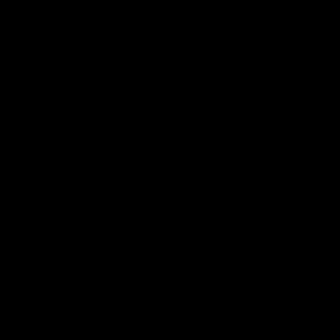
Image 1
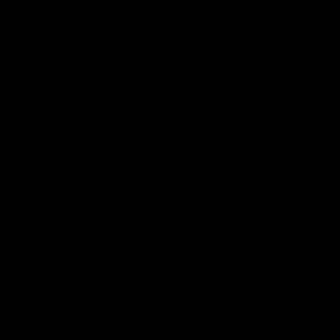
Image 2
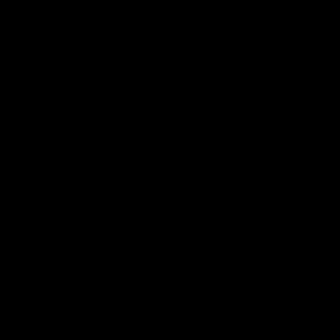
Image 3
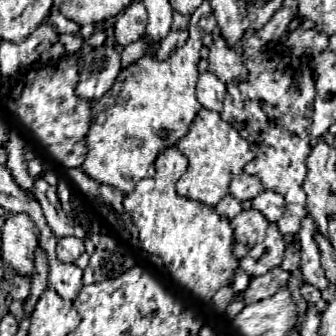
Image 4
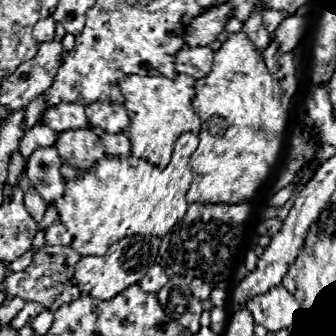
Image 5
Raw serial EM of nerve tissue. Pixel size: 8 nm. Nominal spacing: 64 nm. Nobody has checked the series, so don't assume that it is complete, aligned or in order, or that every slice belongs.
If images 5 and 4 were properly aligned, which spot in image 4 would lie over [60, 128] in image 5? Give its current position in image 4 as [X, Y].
[273, 218]

